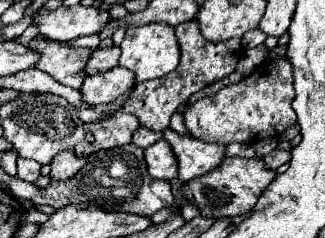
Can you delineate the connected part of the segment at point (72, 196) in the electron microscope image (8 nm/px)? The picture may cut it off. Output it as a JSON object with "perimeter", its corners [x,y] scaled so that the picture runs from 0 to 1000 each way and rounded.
{"perimeter":[[[409,601],[378,618],[348,618],[335,634],[298,634],[268,660],[262,702],[225,735],[206,761],[169,761],[157,752],[145,786],[120,794],[108,828],[95,828],[102,861],[157,861],[169,878],[188,878],[212,853],[249,861],[249,870],[305,870],[317,887],[378,887],[409,903],[471,903],[502,870],[532,861],[532,811],[526,777],[514,761],[465,752],[452,727],[452,685],[440,668],[440,626],[415,618]]]}

